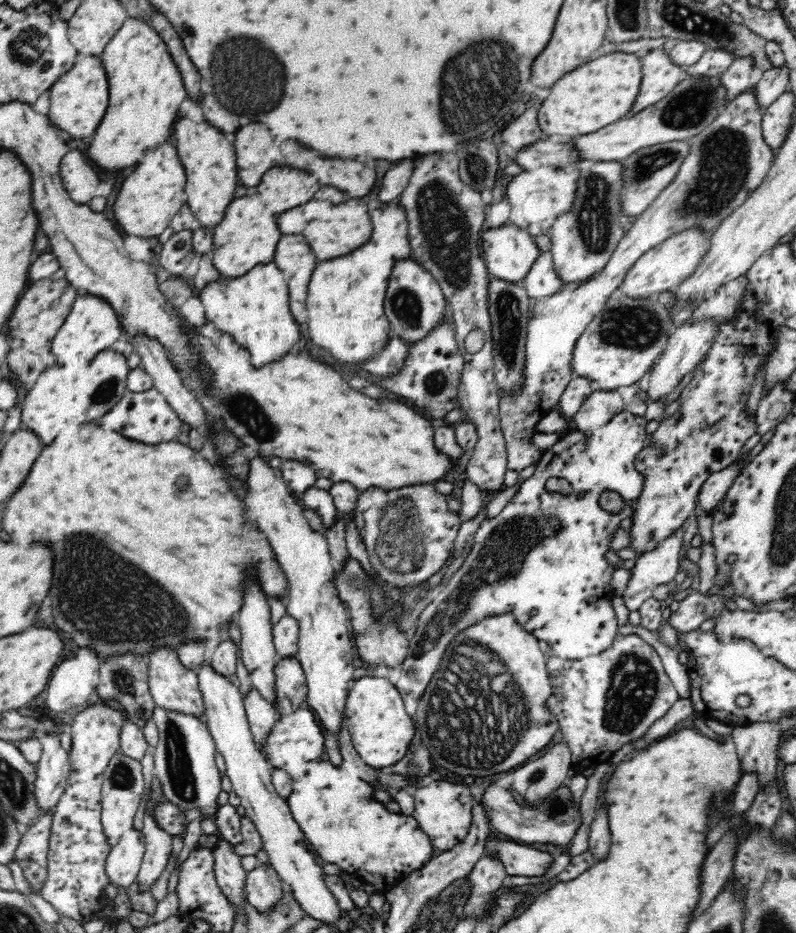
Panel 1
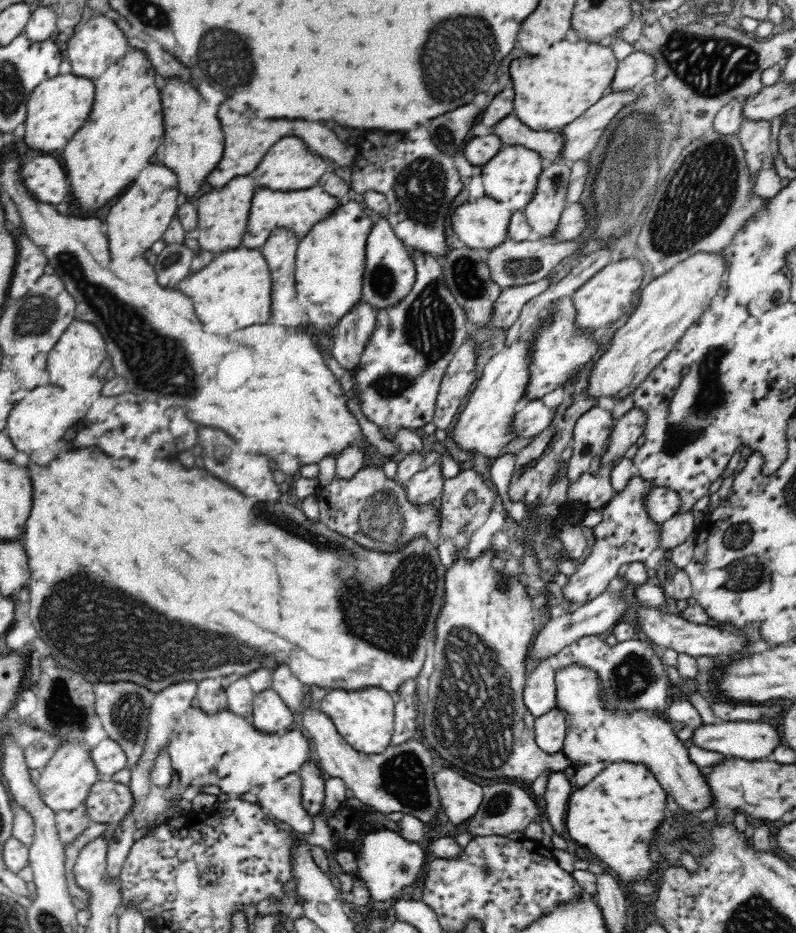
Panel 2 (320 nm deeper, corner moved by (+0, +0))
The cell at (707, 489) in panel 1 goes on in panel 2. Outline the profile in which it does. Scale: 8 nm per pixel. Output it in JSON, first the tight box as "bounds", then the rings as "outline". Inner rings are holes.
{"bounds":[642,487,680,524],"outline":[[[654,487],[642,496],[642,505],[650,521],[660,524],[670,520],[676,514],[680,506],[680,497],[676,491],[666,487]]]}

